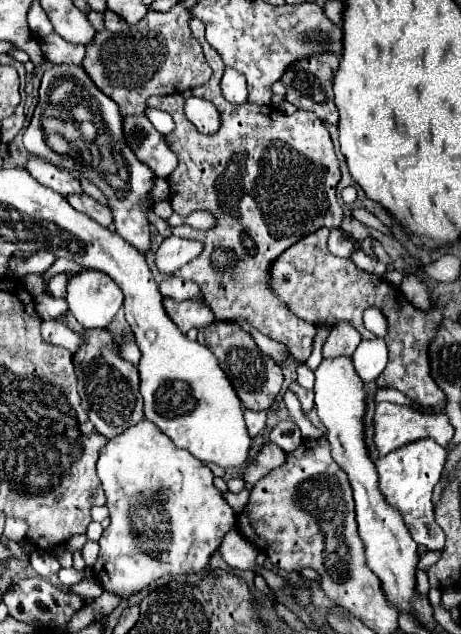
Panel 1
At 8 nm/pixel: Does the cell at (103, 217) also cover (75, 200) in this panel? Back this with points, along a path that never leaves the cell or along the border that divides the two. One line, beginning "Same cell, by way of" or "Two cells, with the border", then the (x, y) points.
Same cell, by way of (83, 208)

